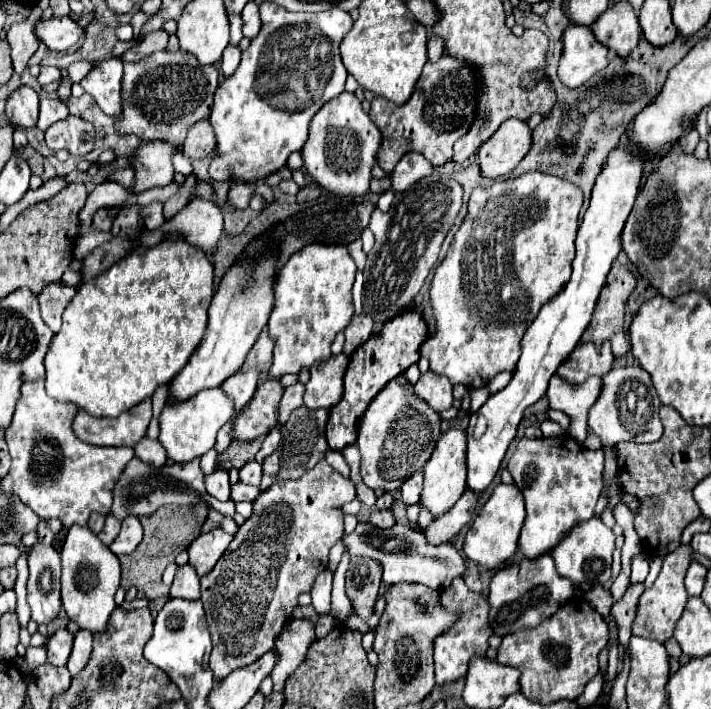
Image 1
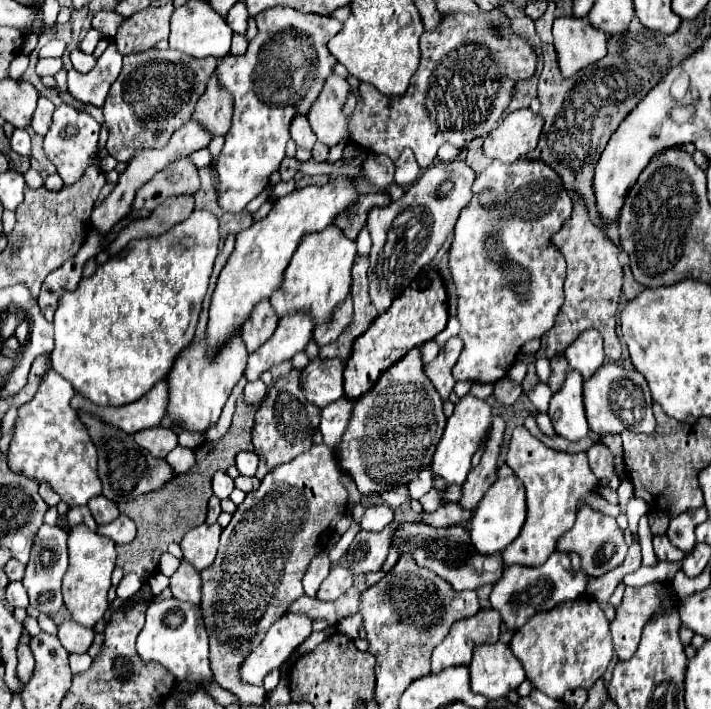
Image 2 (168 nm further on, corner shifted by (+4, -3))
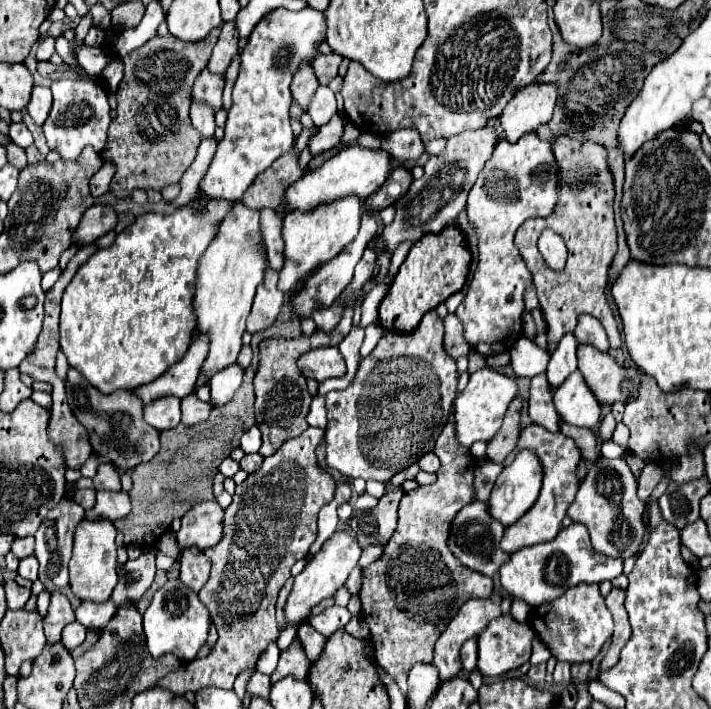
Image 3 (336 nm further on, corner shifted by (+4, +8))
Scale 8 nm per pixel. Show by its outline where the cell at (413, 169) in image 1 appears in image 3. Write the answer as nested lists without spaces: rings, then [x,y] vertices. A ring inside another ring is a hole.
[[[405,128],[405,130],[391,132],[389,136],[381,138],[381,148],[391,152],[393,160],[399,162],[399,164],[415,162],[425,152],[423,140],[421,140],[421,136],[415,128]]]

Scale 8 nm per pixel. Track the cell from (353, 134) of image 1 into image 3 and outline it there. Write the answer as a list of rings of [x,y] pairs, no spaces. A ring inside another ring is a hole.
[[[331,52],[331,54],[319,54],[313,58],[313,70],[317,74],[317,80],[321,86],[327,86],[335,76],[337,76],[337,68],[341,64],[341,56]]]

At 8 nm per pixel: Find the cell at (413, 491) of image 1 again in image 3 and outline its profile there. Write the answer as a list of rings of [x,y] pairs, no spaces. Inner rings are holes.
[[[429,452],[429,454],[421,456],[419,466],[421,466],[421,470],[425,470],[425,472],[437,472],[437,470],[439,470],[439,458],[437,458],[437,454],[435,454],[435,452]]]

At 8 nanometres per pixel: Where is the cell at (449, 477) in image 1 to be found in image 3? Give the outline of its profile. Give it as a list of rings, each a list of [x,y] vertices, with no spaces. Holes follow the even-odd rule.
[[[489,366],[477,370],[471,374],[469,384],[463,392],[457,394],[455,400],[455,434],[461,446],[471,446],[477,440],[491,440],[497,430],[503,424],[503,416],[511,404],[511,400],[517,396],[517,380],[509,378]]]

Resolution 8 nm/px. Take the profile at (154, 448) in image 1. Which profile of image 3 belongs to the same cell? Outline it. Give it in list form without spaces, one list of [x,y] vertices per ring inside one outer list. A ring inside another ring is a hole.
[[[165,396],[165,398],[157,398],[153,400],[153,404],[145,406],[145,422],[155,426],[157,430],[169,430],[175,428],[181,420],[181,408],[179,408],[181,400],[173,398],[173,396]]]

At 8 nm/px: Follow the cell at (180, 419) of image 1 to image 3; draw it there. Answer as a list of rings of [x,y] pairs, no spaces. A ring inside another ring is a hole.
[[[235,202],[233,210],[219,222],[207,252],[199,260],[195,294],[197,332],[205,332],[211,346],[203,374],[209,372],[209,376],[213,376],[217,370],[237,362],[237,354],[241,350],[241,334],[245,332],[245,320],[267,266],[267,246],[259,224],[259,210],[251,210],[241,202]]]

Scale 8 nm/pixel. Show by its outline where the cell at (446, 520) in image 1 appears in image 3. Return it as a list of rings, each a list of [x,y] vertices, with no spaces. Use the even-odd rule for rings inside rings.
[[[515,398],[505,414],[501,430],[497,432],[497,436],[493,436],[493,440],[489,440],[487,456],[491,460],[503,462],[509,452],[517,450],[517,436],[521,434],[521,410],[523,410],[523,400]]]

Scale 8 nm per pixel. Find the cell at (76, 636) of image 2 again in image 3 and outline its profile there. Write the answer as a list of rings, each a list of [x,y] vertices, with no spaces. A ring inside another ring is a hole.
[[[107,600],[103,604],[95,604],[95,602],[83,602],[75,614],[77,614],[77,622],[81,622],[85,628],[105,628],[105,624],[109,624],[109,620],[117,614],[117,604]]]

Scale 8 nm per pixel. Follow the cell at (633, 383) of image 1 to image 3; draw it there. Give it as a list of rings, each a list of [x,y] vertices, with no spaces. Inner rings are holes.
[[[577,344],[577,360],[585,382],[603,404],[629,402],[637,394],[637,368],[619,366],[611,354],[601,352],[591,344]]]

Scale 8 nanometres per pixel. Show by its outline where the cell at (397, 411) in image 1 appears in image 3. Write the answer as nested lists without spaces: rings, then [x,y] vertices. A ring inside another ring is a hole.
[[[437,310],[427,312],[421,318],[421,324],[417,324],[417,328],[413,328],[413,332],[405,332],[405,336],[397,336],[397,332],[385,332],[385,336],[379,340],[379,344],[375,346],[375,350],[365,356],[359,362],[359,370],[355,374],[355,380],[345,388],[345,390],[337,390],[337,392],[329,392],[327,398],[327,428],[325,428],[325,442],[327,442],[327,450],[325,450],[325,458],[327,458],[327,466],[341,472],[345,478],[355,480],[355,478],[363,478],[363,480],[383,480],[389,482],[393,474],[397,474],[399,470],[415,464],[425,452],[431,452],[435,448],[437,436],[441,434],[441,428],[447,424],[449,418],[449,410],[451,404],[457,396],[457,380],[459,380],[459,372],[457,372],[457,362],[449,360],[449,356],[445,356],[445,346],[443,346],[443,320],[439,318]]]

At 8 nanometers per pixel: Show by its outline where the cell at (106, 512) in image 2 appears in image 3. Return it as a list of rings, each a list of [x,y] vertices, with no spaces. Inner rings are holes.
[[[101,464],[95,478],[93,478],[93,484],[95,484],[95,490],[103,490],[103,488],[109,488],[109,490],[121,490],[121,480],[119,480],[119,472],[113,468],[113,464]]]

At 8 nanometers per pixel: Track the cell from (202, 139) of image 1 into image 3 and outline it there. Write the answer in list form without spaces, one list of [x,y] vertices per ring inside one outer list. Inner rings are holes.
[[[225,22],[223,24],[223,32],[213,48],[213,56],[207,64],[207,68],[211,72],[219,72],[219,74],[225,74],[227,72],[227,66],[233,58],[233,54],[237,52],[237,42],[239,42],[239,36],[237,36],[237,24],[231,22]]]

